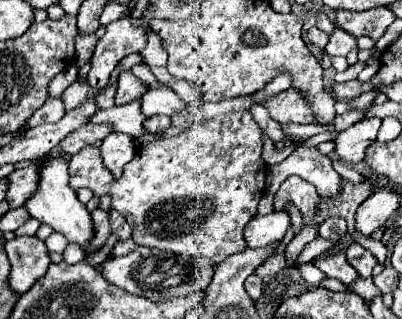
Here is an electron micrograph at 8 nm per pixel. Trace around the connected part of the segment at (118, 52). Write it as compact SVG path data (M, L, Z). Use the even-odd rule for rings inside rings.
M119 18L107 24L105 36L97 42L95 54L91 58L91 70L87 80L93 88L103 88L109 82L113 68L127 54L141 52L147 44L147 36L143 28L131 24L131 18Z

